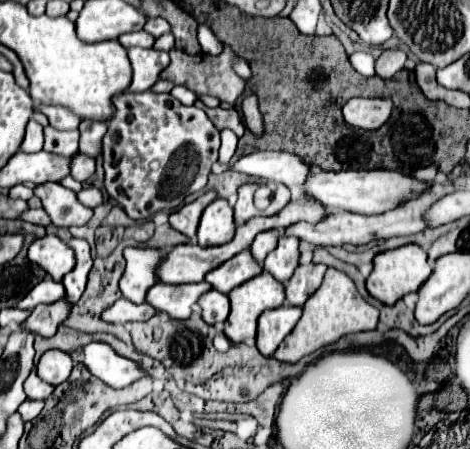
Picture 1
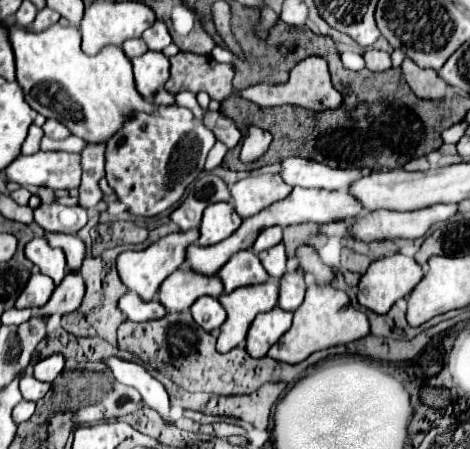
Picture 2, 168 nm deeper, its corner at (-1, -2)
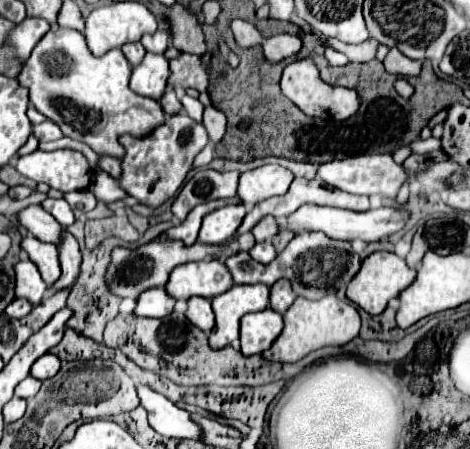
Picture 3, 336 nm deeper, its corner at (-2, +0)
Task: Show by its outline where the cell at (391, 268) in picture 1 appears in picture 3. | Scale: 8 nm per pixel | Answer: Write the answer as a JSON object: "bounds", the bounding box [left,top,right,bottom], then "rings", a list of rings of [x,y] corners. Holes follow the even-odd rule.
{"bounds":[347,251,415,315],"rings":[[[377,251],[377,253],[371,253],[359,273],[351,279],[351,283],[347,285],[347,299],[353,301],[355,305],[359,305],[363,311],[367,311],[369,315],[381,315],[387,307],[387,301],[397,297],[405,287],[409,287],[415,279],[415,269],[411,269],[405,259],[397,257],[395,253],[389,253],[389,251]]]}

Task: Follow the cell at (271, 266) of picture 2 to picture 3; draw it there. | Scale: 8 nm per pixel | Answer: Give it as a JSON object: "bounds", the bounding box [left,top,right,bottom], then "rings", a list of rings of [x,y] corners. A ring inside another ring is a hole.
{"bounds":[249,241,275,263],"rings":[[[263,241],[263,243],[255,243],[255,247],[249,251],[251,259],[259,261],[259,263],[269,263],[271,259],[275,259],[275,249],[271,245],[271,241]]]}

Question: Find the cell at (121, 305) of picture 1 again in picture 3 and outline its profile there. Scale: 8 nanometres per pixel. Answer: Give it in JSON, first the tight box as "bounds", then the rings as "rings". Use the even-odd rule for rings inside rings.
{"bounds":[135,287,175,317],"rings":[[[155,287],[139,295],[135,313],[139,317],[167,317],[173,311],[173,305],[175,299],[165,293],[165,287]]]}

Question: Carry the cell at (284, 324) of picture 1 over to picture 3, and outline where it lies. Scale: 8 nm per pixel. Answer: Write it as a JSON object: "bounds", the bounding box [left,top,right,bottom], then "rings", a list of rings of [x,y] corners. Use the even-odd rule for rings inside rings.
{"bounds":[241,309,283,355],"rings":[[[273,309],[243,315],[241,319],[241,353],[255,355],[271,347],[283,329],[283,315]]]}

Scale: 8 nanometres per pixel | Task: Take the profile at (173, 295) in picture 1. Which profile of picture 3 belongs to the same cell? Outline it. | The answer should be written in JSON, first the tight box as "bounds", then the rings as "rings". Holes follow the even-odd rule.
{"bounds":[167,259,233,299],"rings":[[[219,259],[211,261],[195,261],[195,263],[183,263],[171,271],[167,293],[175,299],[189,299],[189,297],[215,297],[227,291],[233,285],[231,273],[227,271],[227,265]]]}

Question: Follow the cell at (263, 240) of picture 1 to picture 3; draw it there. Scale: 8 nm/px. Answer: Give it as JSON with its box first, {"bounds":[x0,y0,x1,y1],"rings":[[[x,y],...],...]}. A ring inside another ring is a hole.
{"bounds":[251,215,279,241],"rings":[[[265,215],[265,217],[251,229],[251,233],[255,235],[255,241],[271,239],[277,231],[279,231],[279,225],[277,225],[277,219],[275,219],[273,215]]]}

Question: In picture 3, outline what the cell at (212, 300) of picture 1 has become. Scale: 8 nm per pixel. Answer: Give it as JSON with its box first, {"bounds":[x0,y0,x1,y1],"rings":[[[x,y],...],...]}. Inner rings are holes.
{"bounds":[185,297,215,333],"rings":[[[191,297],[187,301],[185,315],[187,319],[191,319],[191,323],[195,323],[195,327],[199,327],[205,333],[209,333],[215,327],[215,315],[211,309],[211,301],[205,297]]]}

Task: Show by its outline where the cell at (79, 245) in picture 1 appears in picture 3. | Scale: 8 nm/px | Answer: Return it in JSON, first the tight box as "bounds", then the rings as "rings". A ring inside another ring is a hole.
{"bounds":[17,205,61,243],"rings":[[[29,205],[17,213],[19,225],[23,225],[31,235],[47,243],[59,243],[61,225],[49,215],[41,205]]]}

